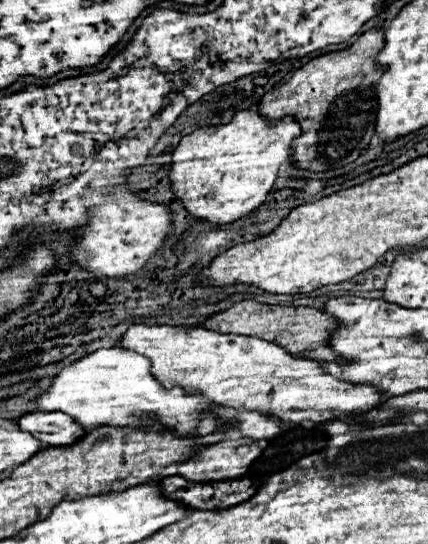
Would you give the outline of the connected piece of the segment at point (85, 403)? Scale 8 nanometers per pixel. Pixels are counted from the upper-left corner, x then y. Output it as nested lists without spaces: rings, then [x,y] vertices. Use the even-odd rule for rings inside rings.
[[[109,348],[95,350],[75,360],[73,364],[61,368],[53,378],[47,390],[43,390],[35,400],[39,412],[27,412],[17,418],[17,426],[23,432],[31,432],[41,444],[49,446],[67,446],[85,434],[85,428],[97,426],[143,426],[145,420],[157,418],[165,428],[173,428],[179,436],[205,436],[215,430],[217,424],[231,424],[231,428],[239,428],[243,436],[253,440],[273,438],[281,430],[281,422],[277,418],[269,418],[261,412],[249,412],[243,408],[227,408],[213,406],[197,394],[187,394],[181,388],[163,388],[157,380],[151,378],[149,360],[141,354]]]

